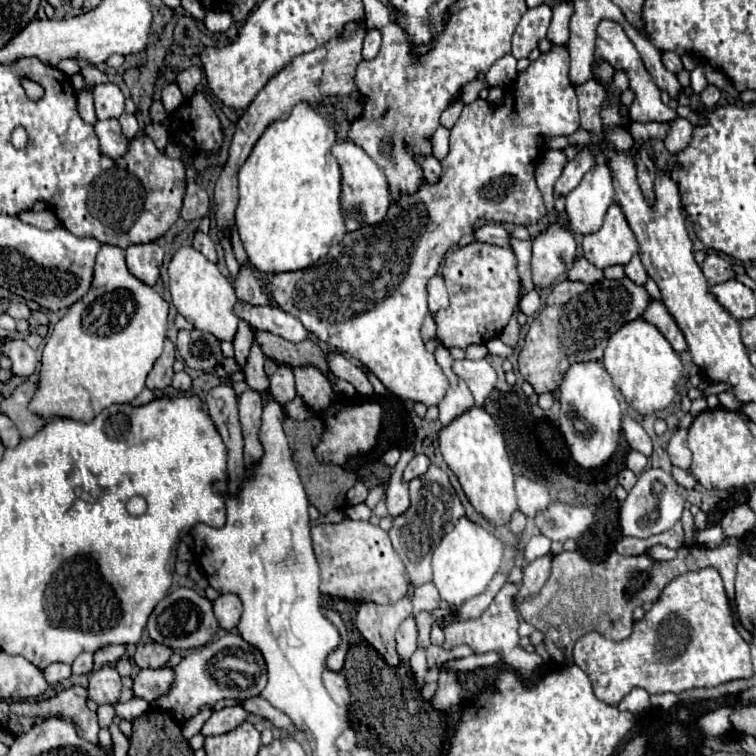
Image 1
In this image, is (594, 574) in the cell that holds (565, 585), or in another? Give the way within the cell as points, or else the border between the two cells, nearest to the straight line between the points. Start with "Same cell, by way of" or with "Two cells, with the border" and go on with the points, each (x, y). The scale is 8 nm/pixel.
Same cell, by way of (581, 581)

